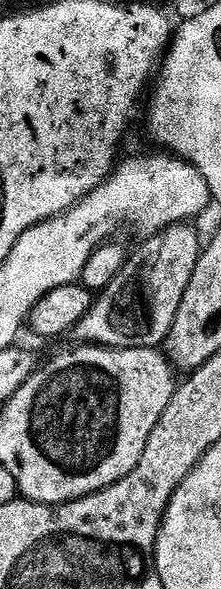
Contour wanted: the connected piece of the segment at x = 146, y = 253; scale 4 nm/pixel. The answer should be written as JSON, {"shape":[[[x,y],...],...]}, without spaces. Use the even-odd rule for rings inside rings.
{"shape":[[[191,223],[174,225],[172,229],[164,230],[157,237],[146,238],[132,259],[130,256],[130,266],[132,263],[139,271],[139,285],[143,288],[144,295],[155,296],[143,305],[144,311],[151,313],[151,317],[131,317],[127,323],[123,323],[123,317],[119,313],[112,317],[119,295],[118,284],[112,283],[98,294],[98,304],[92,306],[87,317],[77,323],[73,330],[76,342],[98,345],[100,349],[154,349],[162,346],[173,327],[173,317],[179,306],[178,300],[175,299],[183,296],[183,288],[189,283],[201,252],[201,241],[199,245],[199,233],[195,227]],[[111,317],[107,326],[107,319]]]}

